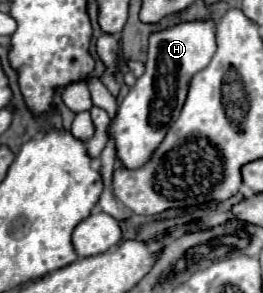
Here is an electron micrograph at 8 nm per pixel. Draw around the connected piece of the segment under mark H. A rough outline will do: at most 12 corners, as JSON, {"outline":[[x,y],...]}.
{"outline":[[215,25],[149,37],[145,73],[107,127],[139,169],[209,65]]}

